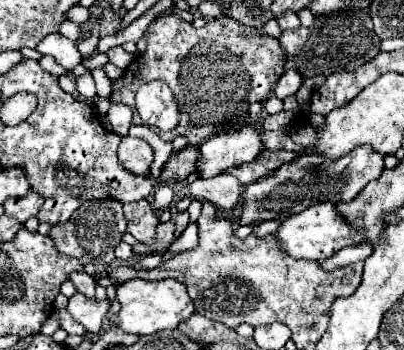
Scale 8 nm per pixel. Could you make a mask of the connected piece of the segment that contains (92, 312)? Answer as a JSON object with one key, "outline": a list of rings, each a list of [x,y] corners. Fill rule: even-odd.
{"outline":[[[76,293],[74,297],[70,297],[66,309],[80,325],[84,325],[86,331],[98,333],[100,325],[102,325],[102,317],[110,309],[110,303],[108,303],[108,299],[96,301],[96,299],[86,299],[82,293]]]}

